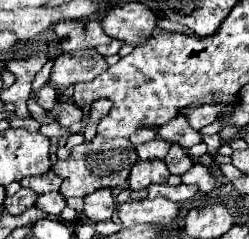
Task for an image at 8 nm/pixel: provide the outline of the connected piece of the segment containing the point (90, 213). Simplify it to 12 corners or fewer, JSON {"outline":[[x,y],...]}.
{"outline":[[103,188],[85,200],[89,220],[109,220],[115,210],[113,192]]}

